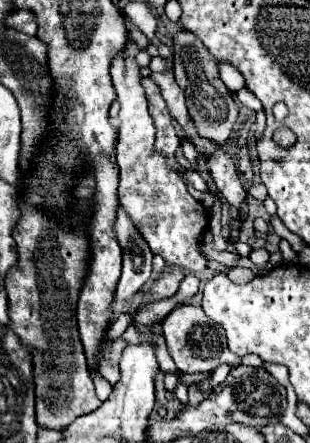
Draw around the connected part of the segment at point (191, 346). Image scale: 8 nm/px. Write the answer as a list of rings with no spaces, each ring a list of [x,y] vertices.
[[[179,304],[163,320],[163,336],[165,336],[167,350],[169,350],[175,366],[183,374],[213,372],[219,364],[231,364],[231,366],[239,366],[241,364],[241,358],[227,348],[225,330],[221,330],[219,324],[213,324],[213,320],[209,320],[209,316],[205,316],[201,306]]]

